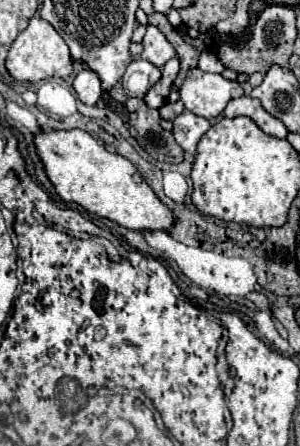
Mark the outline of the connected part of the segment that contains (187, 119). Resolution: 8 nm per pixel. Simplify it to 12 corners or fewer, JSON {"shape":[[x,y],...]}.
{"shape":[[184,111],[174,119],[176,143],[196,153],[208,119]]}

